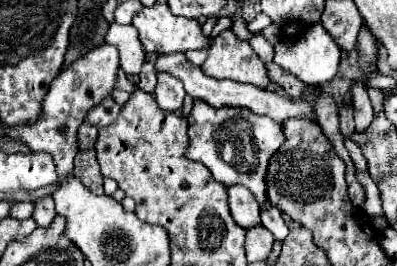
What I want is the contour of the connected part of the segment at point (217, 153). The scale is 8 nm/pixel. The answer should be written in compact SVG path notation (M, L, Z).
M195 101L193 111L187 117L189 121L189 149L187 157L203 163L225 187L243 185L247 187L261 209L269 209L267 197L267 169L271 157L285 143L283 127L265 115L255 115L245 107L211 107L205 101Z

